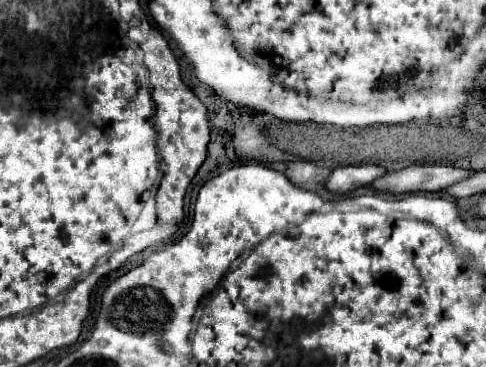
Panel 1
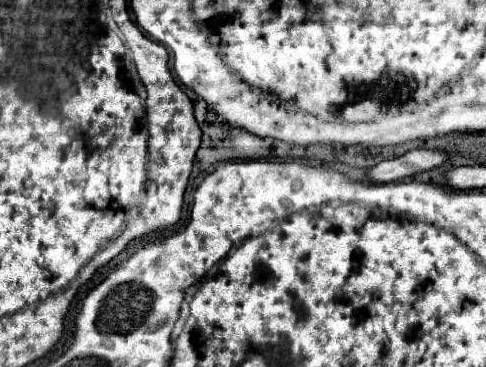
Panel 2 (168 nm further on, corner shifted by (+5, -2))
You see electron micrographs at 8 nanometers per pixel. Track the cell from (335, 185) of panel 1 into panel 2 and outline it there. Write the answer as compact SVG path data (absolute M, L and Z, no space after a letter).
M417 148L417 150L411 150L411 152L403 154L403 156L399 156L399 158L379 162L377 166L367 170L367 176L375 184L397 182L397 180L403 180L407 176L437 168L437 166L441 166L445 162L447 162L447 154L443 154L439 150Z

